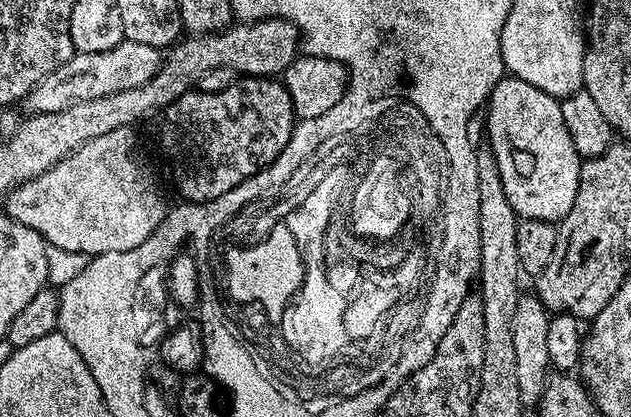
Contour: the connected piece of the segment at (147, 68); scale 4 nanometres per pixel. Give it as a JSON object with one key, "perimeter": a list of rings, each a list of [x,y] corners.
{"perimeter":[[[128,39],[105,52],[76,53],[69,61],[65,61],[65,65],[53,69],[49,77],[37,81],[25,100],[25,106],[28,107],[26,110],[37,115],[61,113],[61,109],[69,109],[69,105],[77,105],[80,101],[105,97],[109,93],[121,93],[121,89],[137,89],[137,85],[145,85],[149,77],[157,74],[160,62],[160,48]]]}

